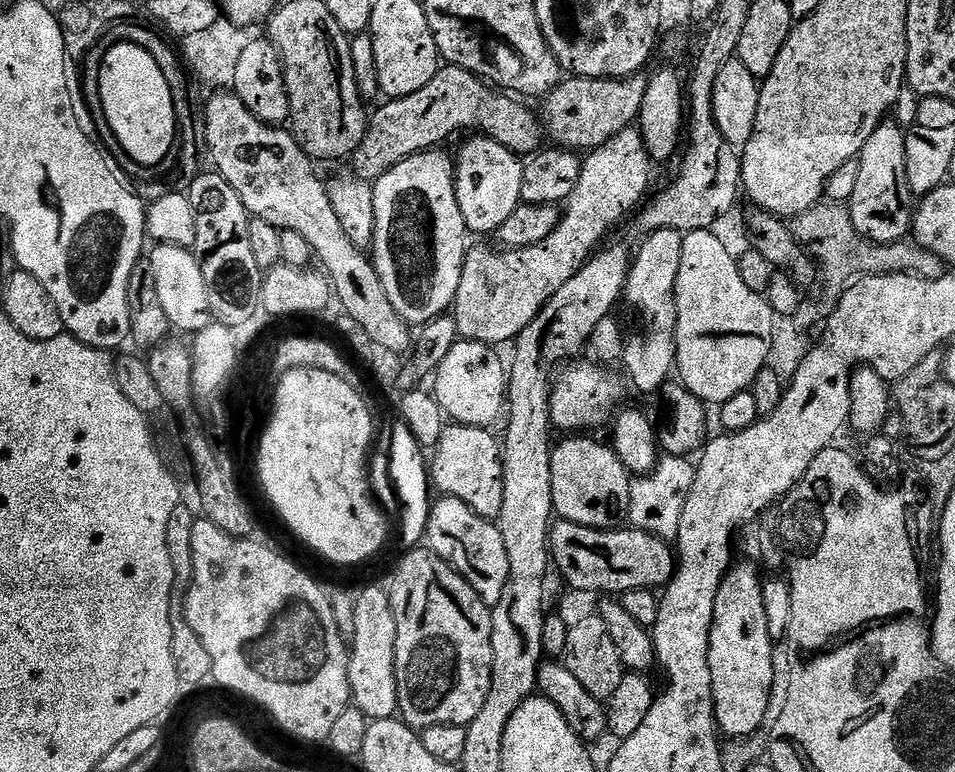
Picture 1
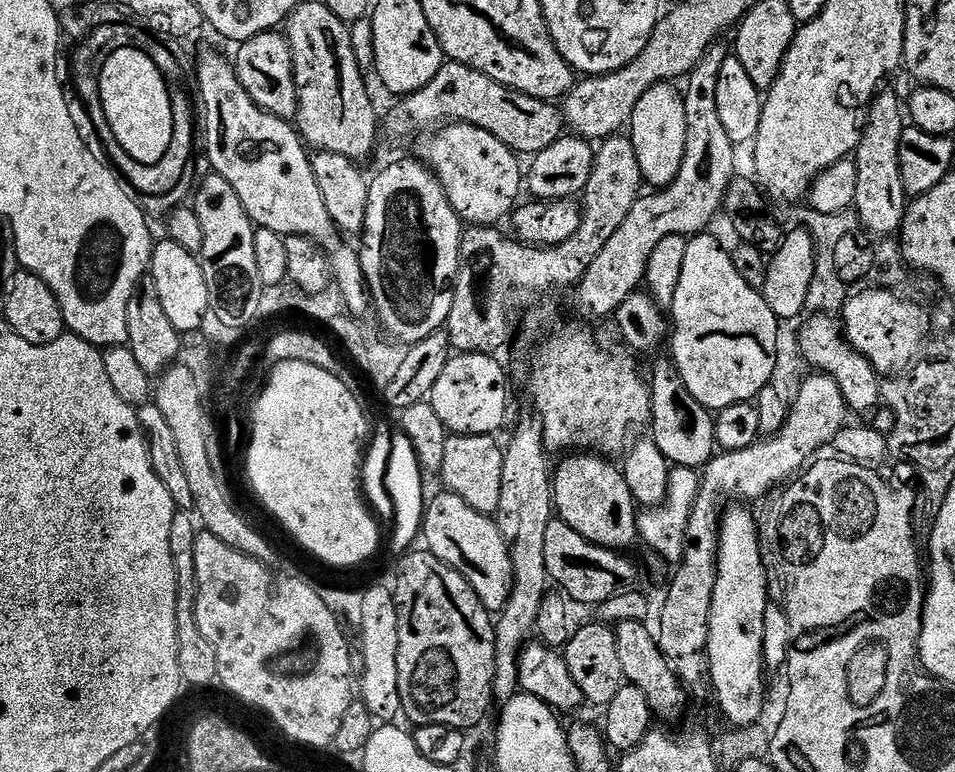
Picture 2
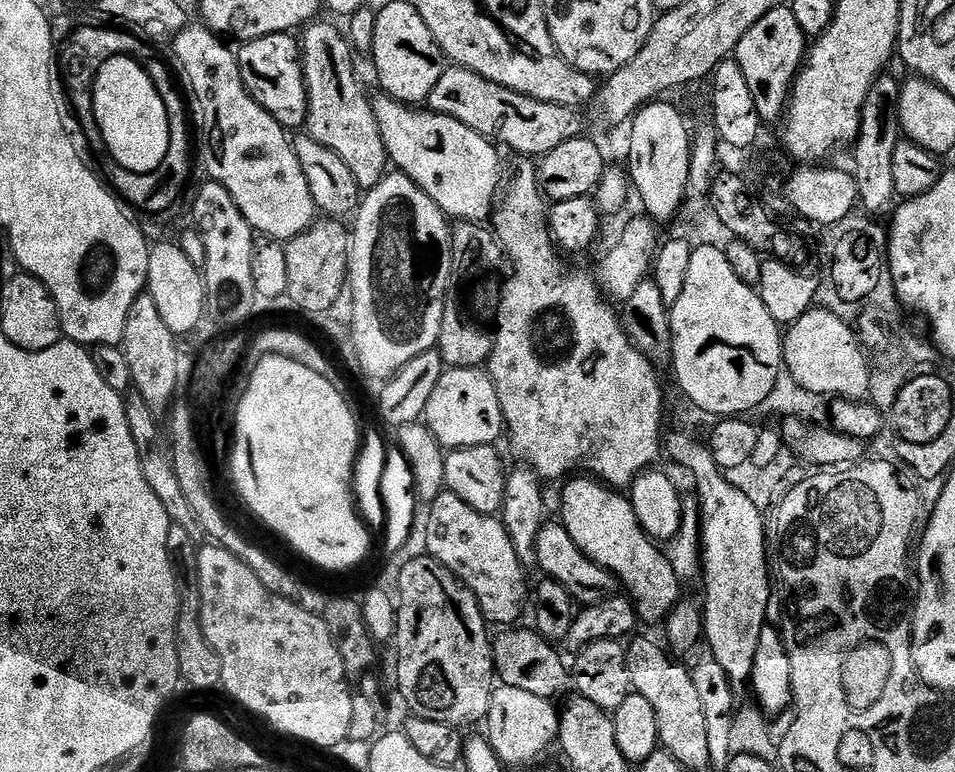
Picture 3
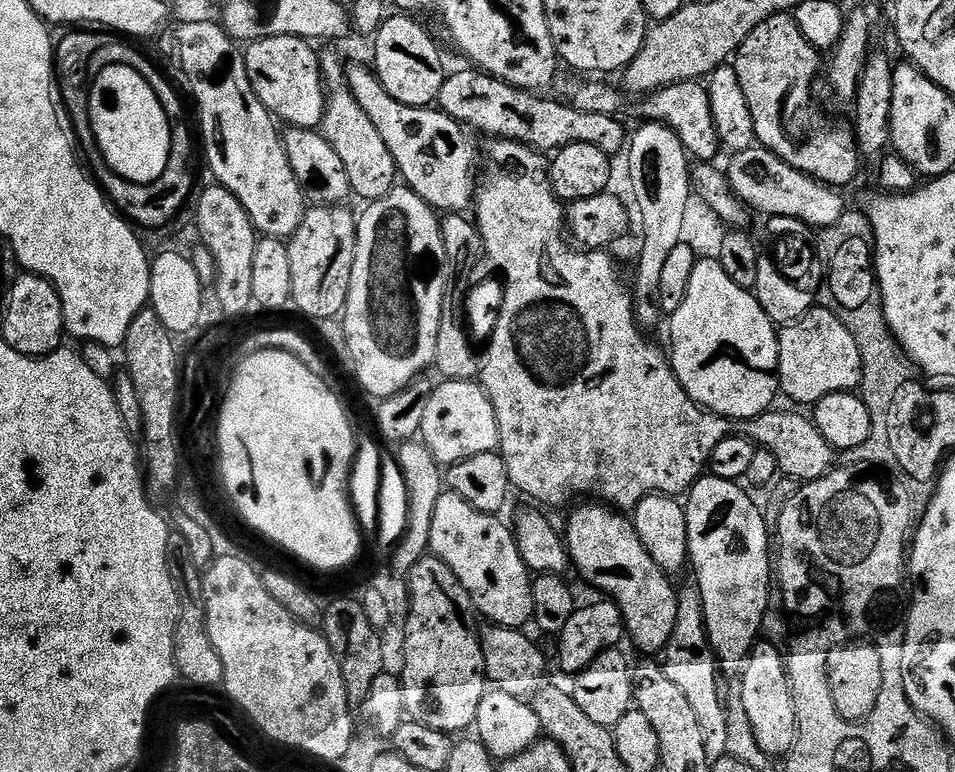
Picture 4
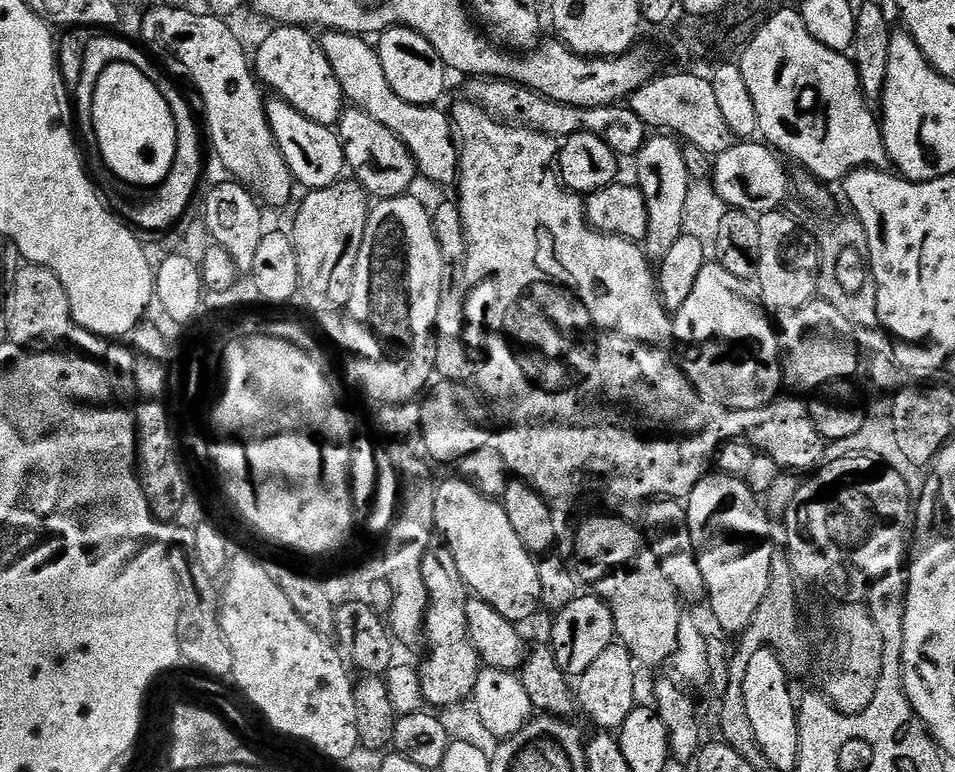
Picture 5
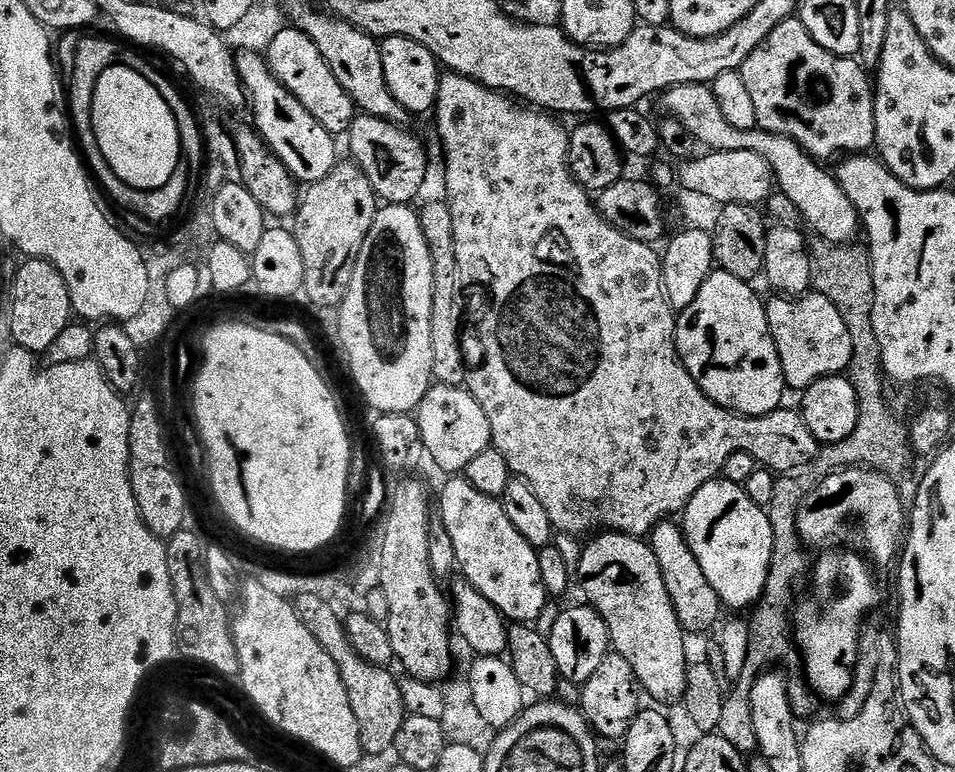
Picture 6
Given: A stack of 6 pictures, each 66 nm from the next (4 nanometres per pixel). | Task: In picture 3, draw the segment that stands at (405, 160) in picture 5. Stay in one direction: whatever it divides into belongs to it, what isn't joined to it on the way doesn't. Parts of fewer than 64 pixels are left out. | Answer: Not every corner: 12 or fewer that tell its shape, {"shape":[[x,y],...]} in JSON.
{"shape":[[302,32],[306,132],[361,189],[389,171],[349,37]]}

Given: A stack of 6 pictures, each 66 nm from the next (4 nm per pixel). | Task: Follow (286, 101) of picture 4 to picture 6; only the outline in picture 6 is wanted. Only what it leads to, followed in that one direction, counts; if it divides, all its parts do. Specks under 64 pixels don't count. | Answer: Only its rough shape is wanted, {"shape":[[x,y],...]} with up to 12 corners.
{"shape":[[301,28],[266,51],[280,85],[334,138],[358,109]]}

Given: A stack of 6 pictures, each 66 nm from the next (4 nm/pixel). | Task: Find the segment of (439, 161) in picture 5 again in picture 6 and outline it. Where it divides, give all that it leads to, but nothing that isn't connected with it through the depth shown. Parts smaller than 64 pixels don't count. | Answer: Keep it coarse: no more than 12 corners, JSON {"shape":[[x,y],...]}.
{"shape":[[294,5],[295,27],[363,115],[403,125],[373,36]]}

